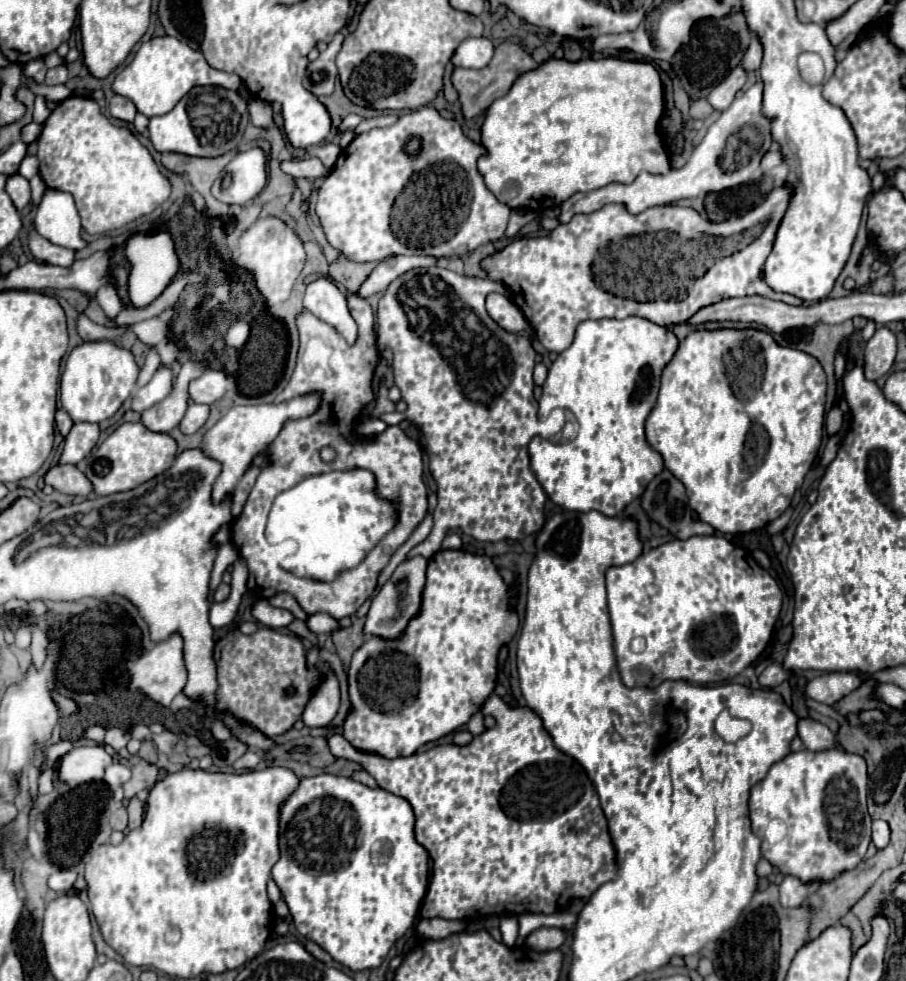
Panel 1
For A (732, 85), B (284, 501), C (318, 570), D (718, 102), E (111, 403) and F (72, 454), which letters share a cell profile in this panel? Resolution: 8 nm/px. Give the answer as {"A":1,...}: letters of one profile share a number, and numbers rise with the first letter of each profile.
{"A":1,"B":2,"C":2,"D":1,"E":3,"F":4}

